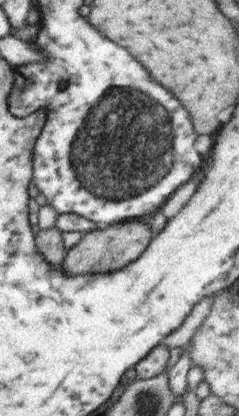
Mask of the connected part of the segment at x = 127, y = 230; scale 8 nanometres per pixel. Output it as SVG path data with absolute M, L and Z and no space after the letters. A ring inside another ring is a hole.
M147 219L116 223L103 230L96 228L94 231L85 233L79 243L68 250L60 268L69 277L117 271L137 261L151 243L152 238L152 229Z

